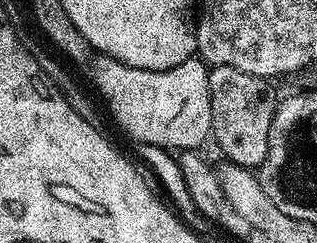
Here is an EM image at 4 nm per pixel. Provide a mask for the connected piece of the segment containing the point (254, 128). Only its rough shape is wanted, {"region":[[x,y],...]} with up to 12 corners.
{"region":[[233,66],[208,74],[211,139],[259,169],[278,95]]}

